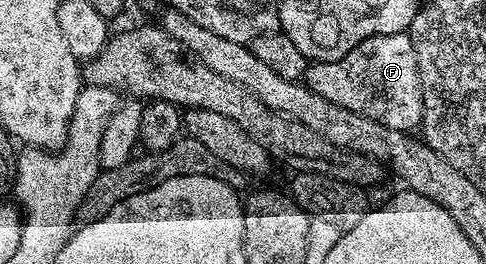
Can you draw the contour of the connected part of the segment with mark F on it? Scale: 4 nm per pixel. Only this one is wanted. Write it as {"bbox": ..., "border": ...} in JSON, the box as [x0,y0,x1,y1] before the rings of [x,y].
{"bbox":[303,33,423,132],"border":[[[408,33],[371,36],[339,60],[313,62],[303,81],[323,100],[359,112],[392,130],[413,132],[421,125],[423,92],[415,48]]]}

